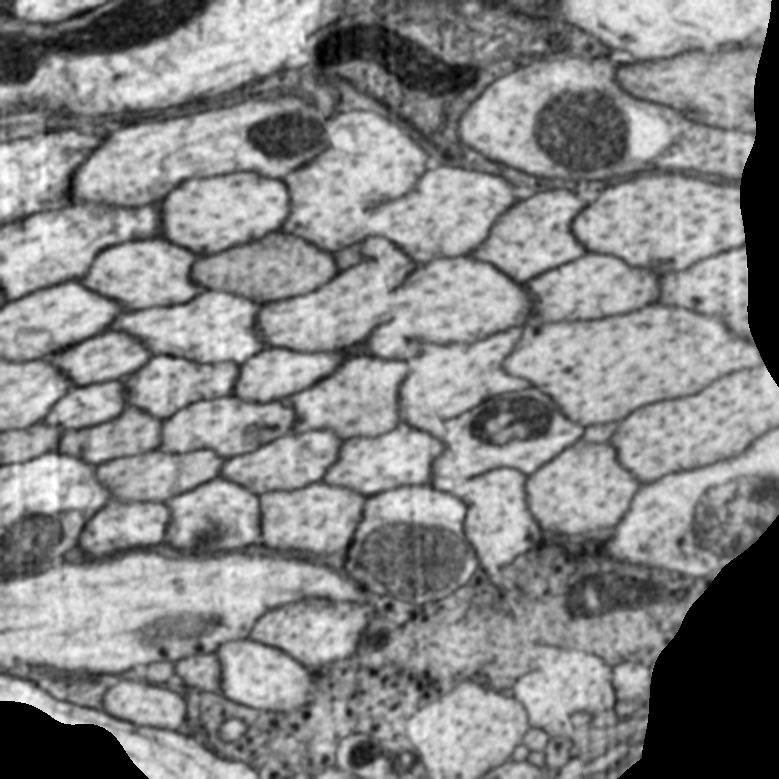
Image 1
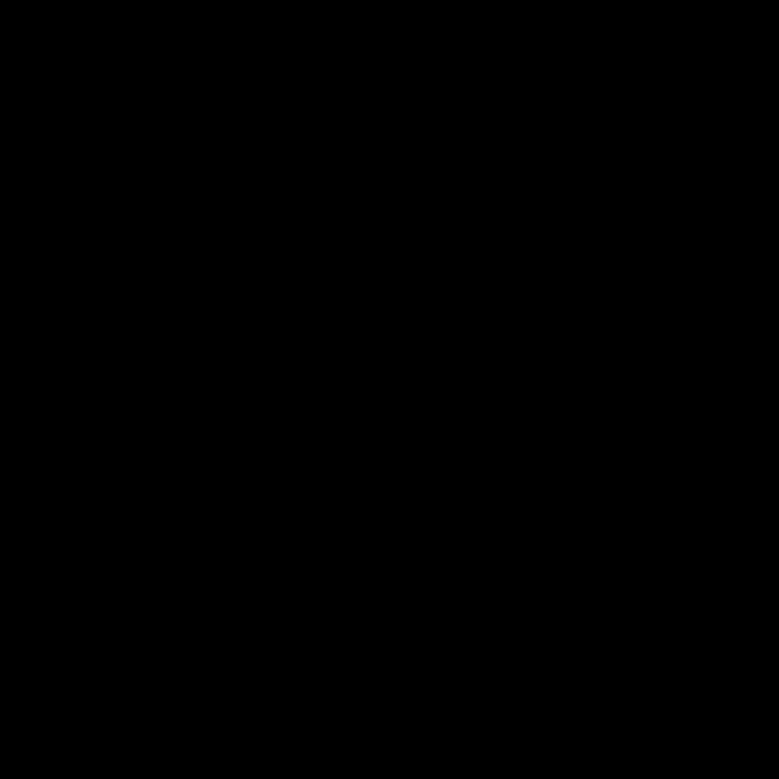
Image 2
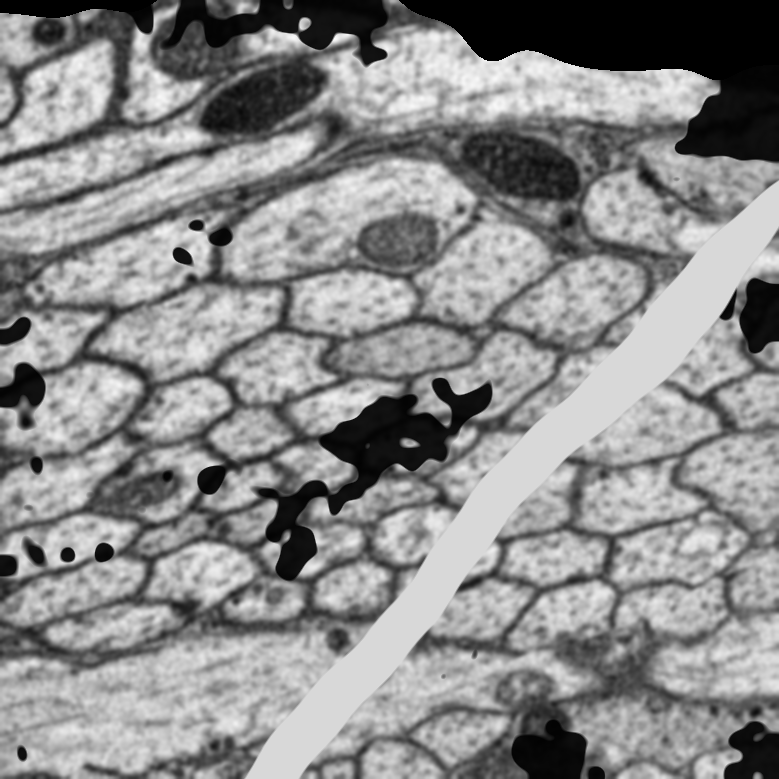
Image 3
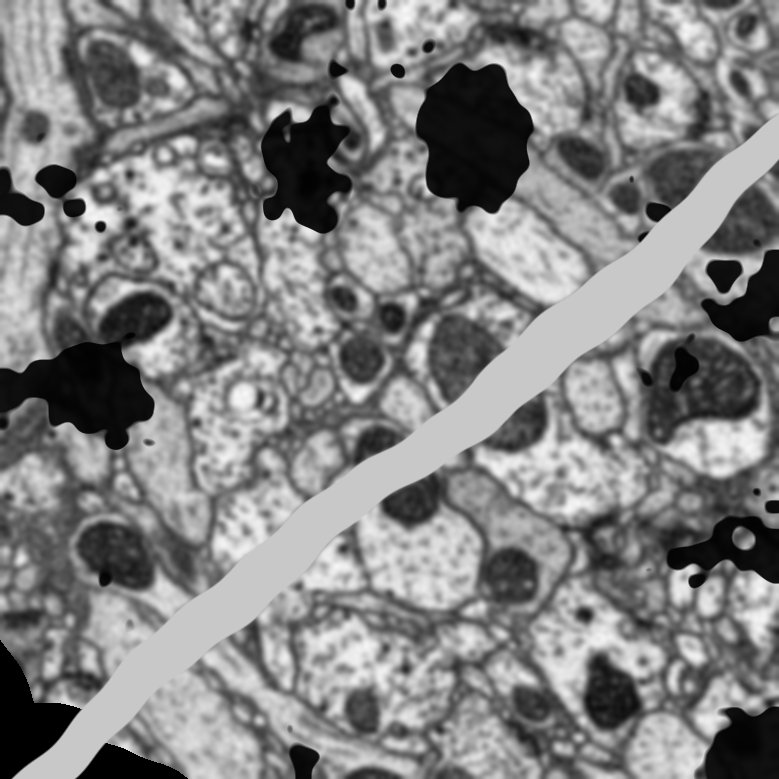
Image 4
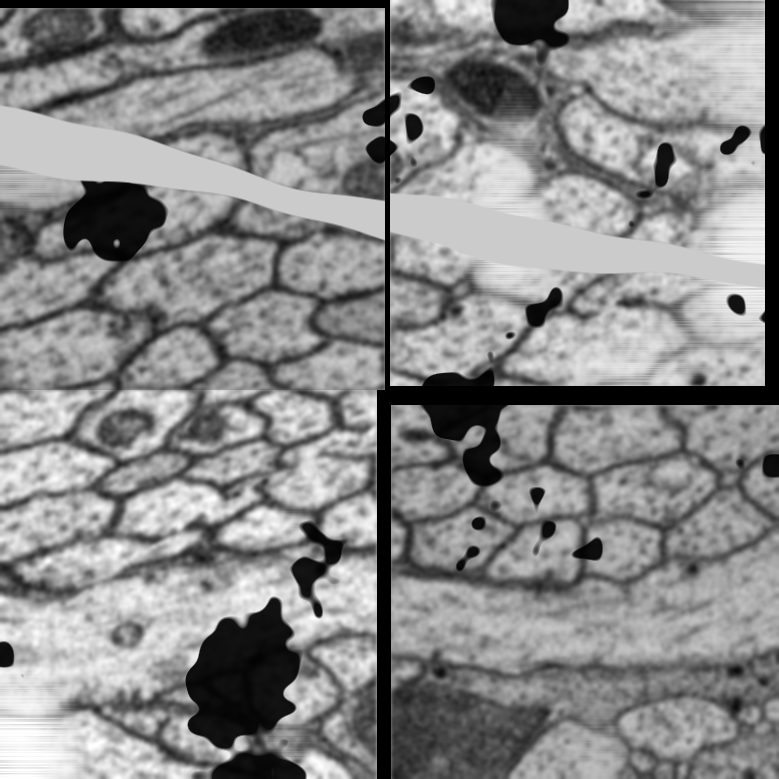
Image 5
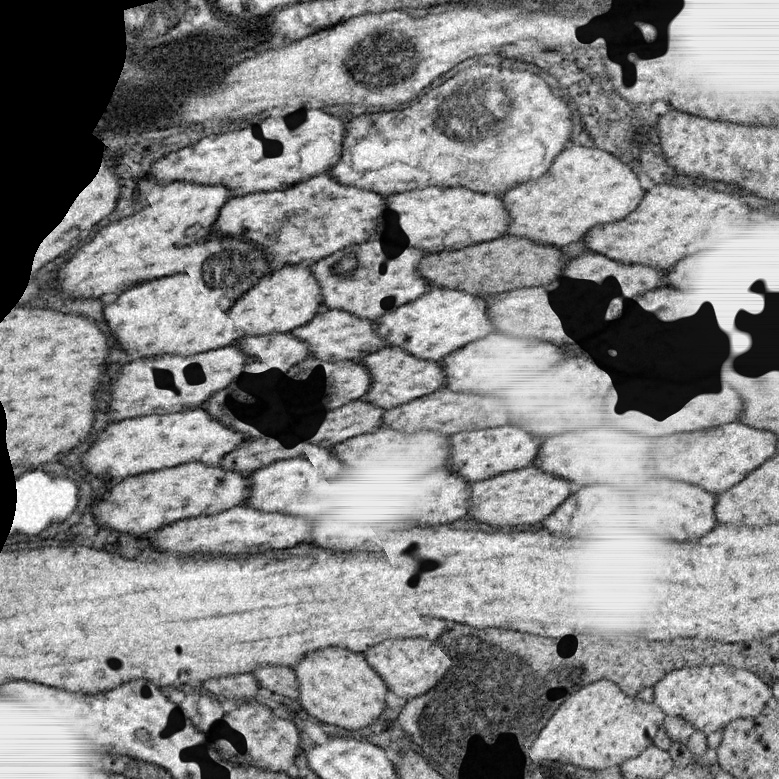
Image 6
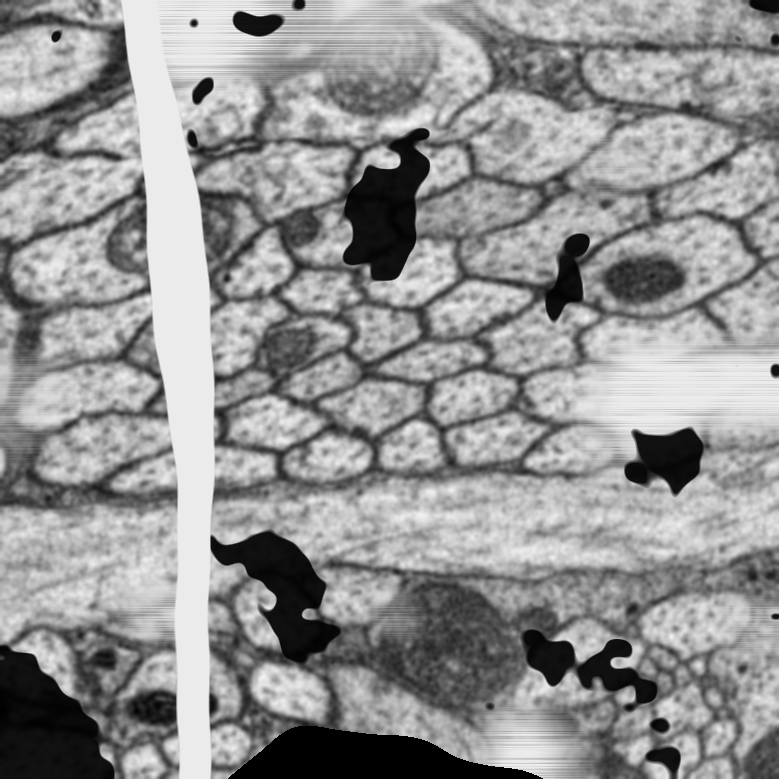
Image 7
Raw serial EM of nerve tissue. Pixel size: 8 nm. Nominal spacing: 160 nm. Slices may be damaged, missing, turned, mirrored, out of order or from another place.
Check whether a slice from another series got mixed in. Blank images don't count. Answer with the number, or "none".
4

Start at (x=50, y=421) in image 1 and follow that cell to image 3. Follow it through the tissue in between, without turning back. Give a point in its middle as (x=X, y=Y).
(x=236, y=489)

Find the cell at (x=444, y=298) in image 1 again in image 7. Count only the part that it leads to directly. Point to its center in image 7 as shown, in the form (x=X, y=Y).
(x=660, y=268)

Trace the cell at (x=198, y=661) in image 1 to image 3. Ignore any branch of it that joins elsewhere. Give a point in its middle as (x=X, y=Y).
(x=339, y=774)

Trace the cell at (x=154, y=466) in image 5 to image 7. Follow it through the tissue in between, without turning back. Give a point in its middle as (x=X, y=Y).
(x=249, y=384)

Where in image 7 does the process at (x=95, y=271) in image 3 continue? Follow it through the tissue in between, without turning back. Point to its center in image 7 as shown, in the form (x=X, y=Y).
(x=222, y=107)

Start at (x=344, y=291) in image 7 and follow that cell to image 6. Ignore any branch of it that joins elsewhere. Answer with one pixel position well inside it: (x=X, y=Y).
(x=332, y=335)

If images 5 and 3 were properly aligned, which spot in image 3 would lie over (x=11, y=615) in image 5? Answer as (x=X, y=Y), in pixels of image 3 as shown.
(x=73, y=669)

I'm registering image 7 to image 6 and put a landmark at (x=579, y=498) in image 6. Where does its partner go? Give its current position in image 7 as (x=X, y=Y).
(x=542, y=440)

